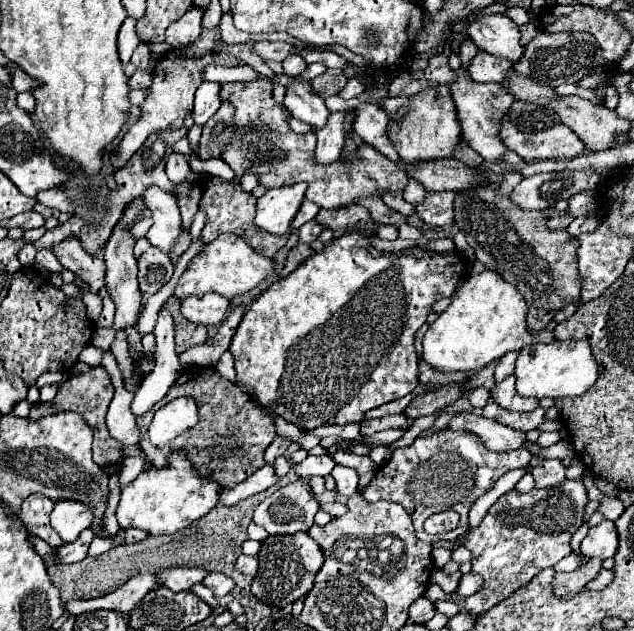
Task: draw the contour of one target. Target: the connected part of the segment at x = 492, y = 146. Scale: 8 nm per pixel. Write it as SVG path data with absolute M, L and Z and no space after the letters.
M465 40L461 43L460 57L462 66L458 71L454 71L456 79L450 85L450 91L452 91L452 99L454 99L454 105L456 105L456 115L458 115L462 137L486 161L498 163L500 155L504 151L508 151L504 147L504 143L498 139L498 129L500 129L500 121L502 121L504 113L508 113L508 107L514 103L514 97L510 93L506 93L504 89L500 89L502 87L500 83L478 83L468 75L468 56L474 56L474 54L478 53L479 49L476 47L472 40Z

